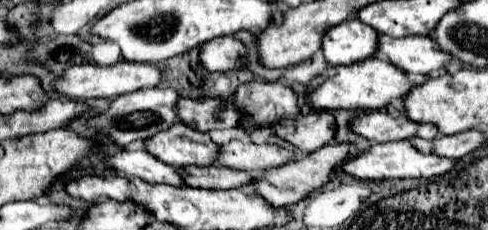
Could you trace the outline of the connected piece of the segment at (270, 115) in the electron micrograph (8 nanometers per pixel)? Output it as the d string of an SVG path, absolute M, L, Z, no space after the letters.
M246 83L238 87L232 101L250 117L248 125L252 125L252 129L256 129L256 125L272 125L282 117L298 115L296 95L282 83Z

